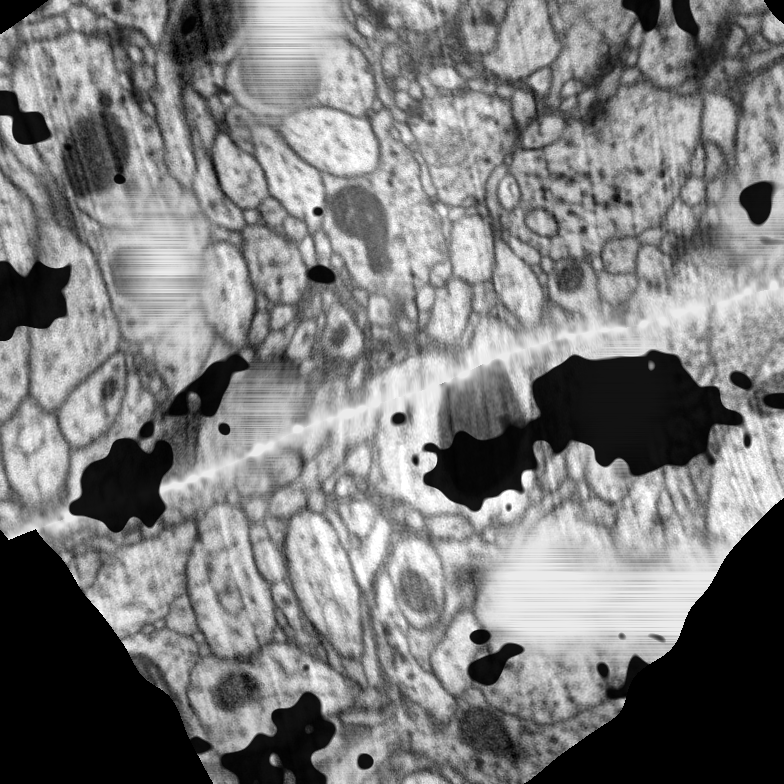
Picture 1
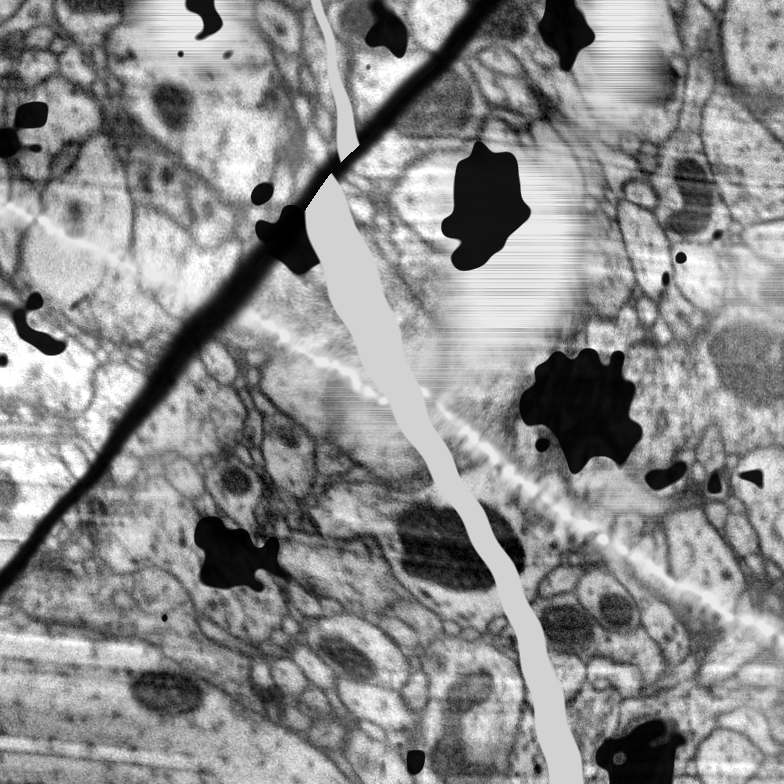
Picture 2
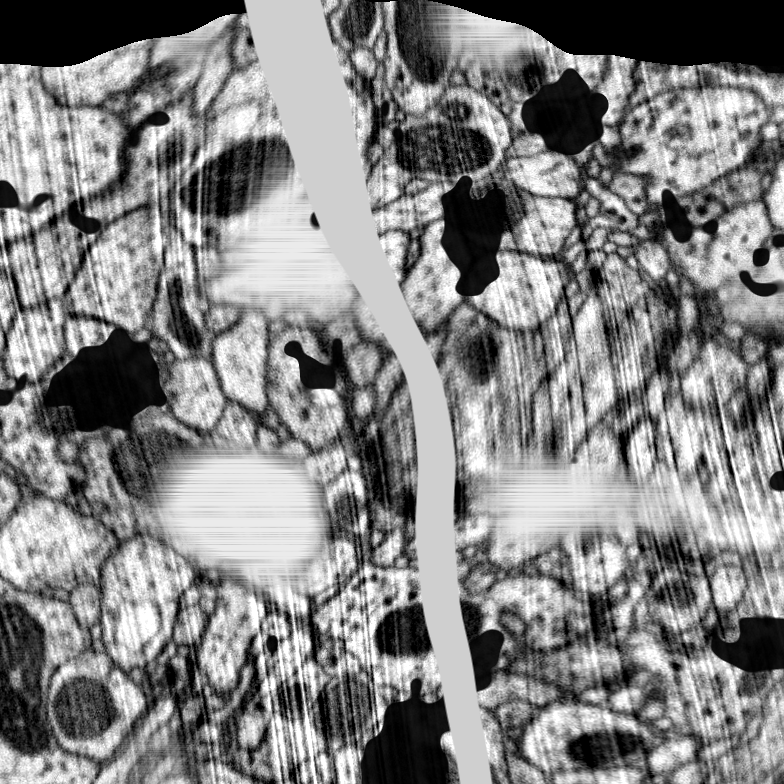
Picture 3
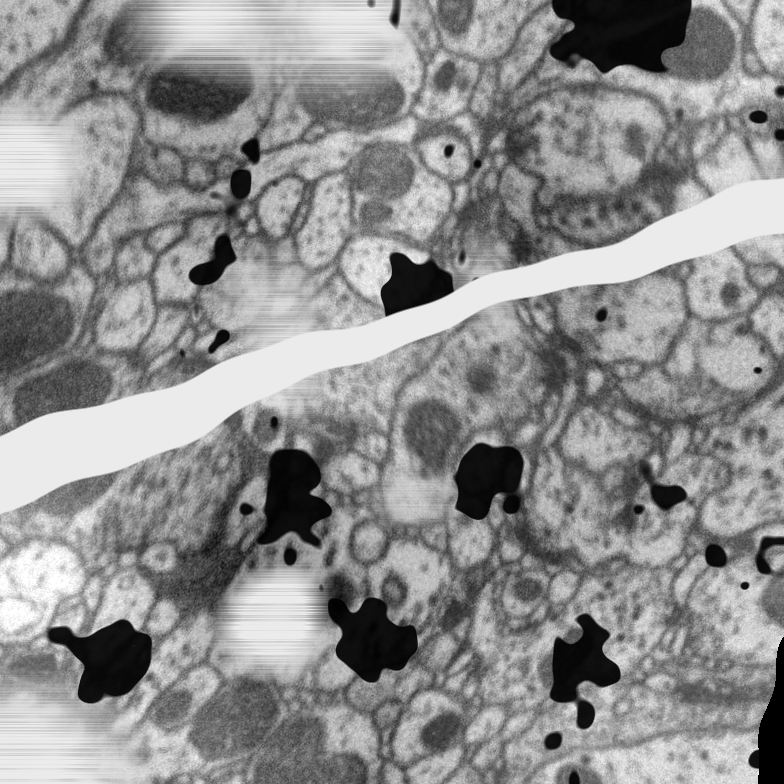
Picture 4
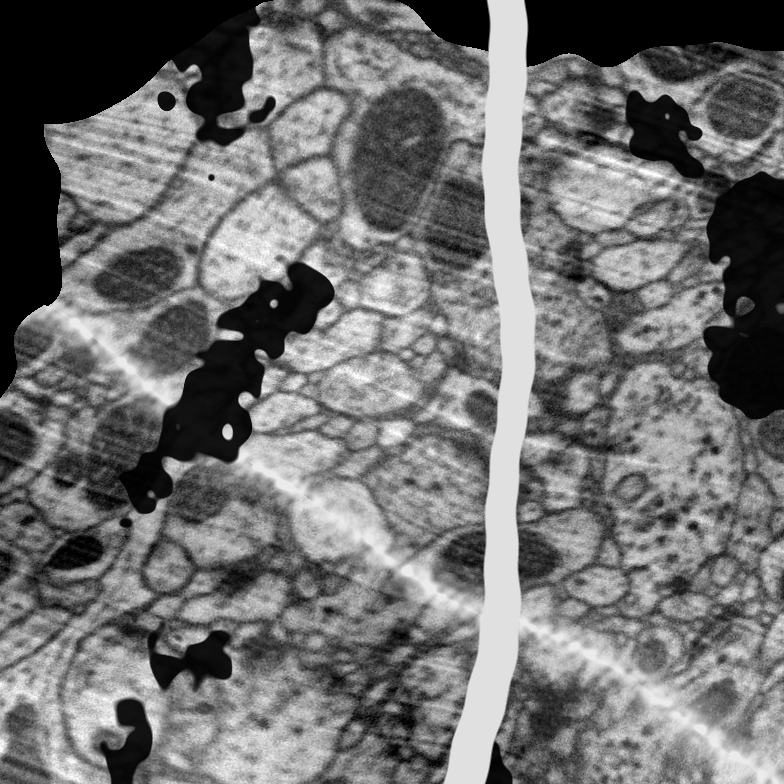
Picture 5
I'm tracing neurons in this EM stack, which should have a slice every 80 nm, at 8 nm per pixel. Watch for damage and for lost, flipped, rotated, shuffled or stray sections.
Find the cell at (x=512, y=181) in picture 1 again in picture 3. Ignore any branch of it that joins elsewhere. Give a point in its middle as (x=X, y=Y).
(x=639, y=452)

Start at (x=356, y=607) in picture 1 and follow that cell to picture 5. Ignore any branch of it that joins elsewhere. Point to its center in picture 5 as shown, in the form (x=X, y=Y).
(x=627, y=267)

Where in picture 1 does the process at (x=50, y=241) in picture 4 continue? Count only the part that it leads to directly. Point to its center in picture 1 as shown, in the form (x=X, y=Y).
(x=89, y=410)

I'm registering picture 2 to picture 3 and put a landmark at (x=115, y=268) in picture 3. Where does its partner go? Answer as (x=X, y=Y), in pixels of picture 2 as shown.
(x=753, y=159)

